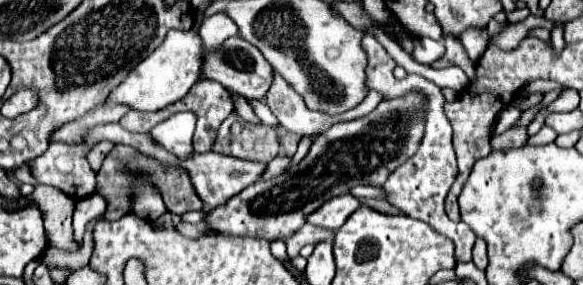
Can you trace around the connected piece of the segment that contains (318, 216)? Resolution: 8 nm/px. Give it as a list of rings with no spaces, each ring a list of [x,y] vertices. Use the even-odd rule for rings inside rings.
[[[338,195],[336,199],[328,199],[328,203],[324,203],[322,207],[318,207],[316,211],[312,211],[312,215],[306,217],[306,223],[312,223],[316,227],[324,227],[324,229],[340,229],[346,219],[360,207],[358,199],[348,195]]]

